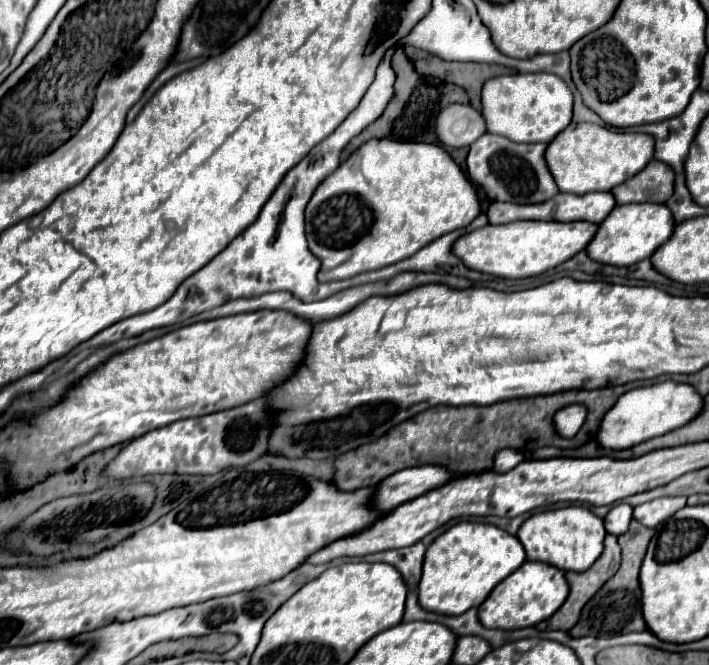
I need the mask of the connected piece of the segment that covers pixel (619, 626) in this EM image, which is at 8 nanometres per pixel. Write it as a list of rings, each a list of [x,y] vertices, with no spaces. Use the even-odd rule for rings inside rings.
[[[632,520],[630,530],[618,538],[620,546],[622,546],[620,570],[584,606],[578,624],[570,630],[572,636],[614,636],[614,634],[624,634],[624,632],[646,630],[646,624],[644,624],[644,618],[640,612],[638,572],[640,572],[640,564],[644,560],[644,554],[646,554],[646,548],[648,548],[648,542],[652,536],[654,536],[652,528],[646,528],[640,522]]]

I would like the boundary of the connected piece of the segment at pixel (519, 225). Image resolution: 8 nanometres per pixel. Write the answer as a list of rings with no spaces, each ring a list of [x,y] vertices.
[[[510,222],[500,226],[484,226],[474,232],[460,236],[452,244],[452,254],[458,256],[466,268],[502,276],[502,278],[528,278],[538,276],[558,264],[566,262],[574,254],[582,252],[592,236],[596,234],[596,224],[590,222]]]

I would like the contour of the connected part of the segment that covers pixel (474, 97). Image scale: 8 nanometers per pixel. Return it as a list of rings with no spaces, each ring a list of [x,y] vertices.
[[[404,46],[406,56],[410,62],[414,62],[416,70],[420,74],[432,72],[432,76],[438,76],[442,80],[448,80],[468,92],[470,104],[480,110],[480,86],[488,80],[488,74],[508,74],[512,70],[506,70],[502,66],[488,66],[488,64],[476,64],[476,62],[444,62],[436,56],[424,56],[424,52]]]

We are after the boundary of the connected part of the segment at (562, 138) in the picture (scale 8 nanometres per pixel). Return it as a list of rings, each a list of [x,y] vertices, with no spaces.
[[[584,122],[562,130],[554,142],[548,144],[544,160],[560,192],[586,194],[594,190],[612,190],[614,186],[626,182],[652,160],[650,154],[654,154],[654,140],[648,134],[620,134],[598,124]]]

